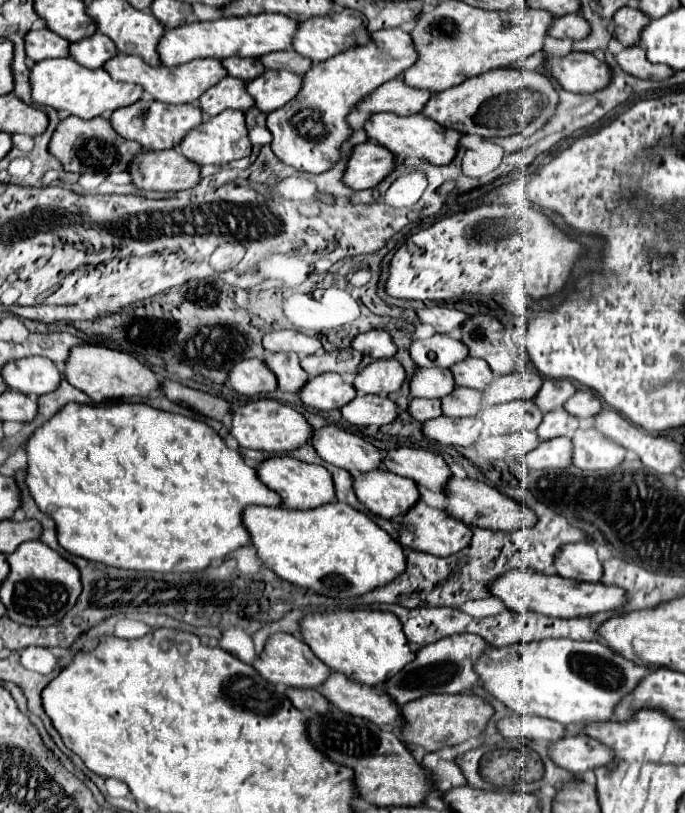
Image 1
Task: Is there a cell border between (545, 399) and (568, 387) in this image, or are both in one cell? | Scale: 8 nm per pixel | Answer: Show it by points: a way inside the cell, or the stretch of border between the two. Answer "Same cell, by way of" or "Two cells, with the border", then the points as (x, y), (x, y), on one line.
Same cell, by way of (558, 393)

